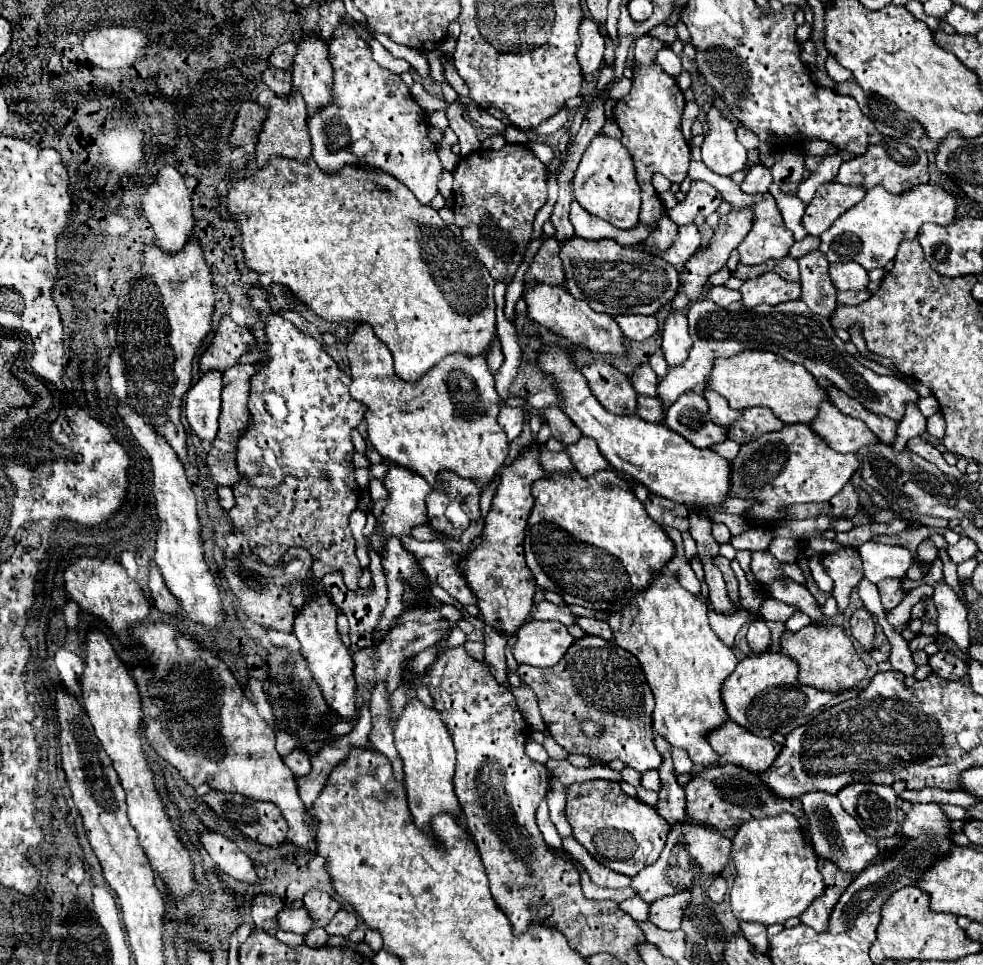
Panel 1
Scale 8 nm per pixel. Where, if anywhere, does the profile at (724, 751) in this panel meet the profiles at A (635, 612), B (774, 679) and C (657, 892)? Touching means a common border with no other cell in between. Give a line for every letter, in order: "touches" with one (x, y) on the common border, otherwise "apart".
A: touches (711, 745)
B: touches (747, 729)
C: apart

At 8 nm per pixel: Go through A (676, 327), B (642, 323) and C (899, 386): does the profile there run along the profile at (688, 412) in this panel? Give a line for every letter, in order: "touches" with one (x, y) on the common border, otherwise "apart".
A: apart
B: apart
C: touches (681, 394)

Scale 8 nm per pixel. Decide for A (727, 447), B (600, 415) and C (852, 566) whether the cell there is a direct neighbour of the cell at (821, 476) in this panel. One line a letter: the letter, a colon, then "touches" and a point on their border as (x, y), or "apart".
A: touches (737, 454)
B: touches (731, 478)
C: apart

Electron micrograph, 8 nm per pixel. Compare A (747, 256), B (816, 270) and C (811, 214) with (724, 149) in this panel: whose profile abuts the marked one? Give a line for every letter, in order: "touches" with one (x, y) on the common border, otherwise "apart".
A: touches (714, 171)
B: apart
C: apart

